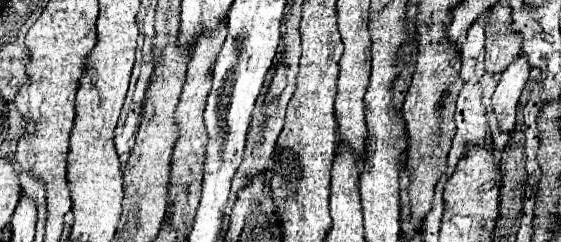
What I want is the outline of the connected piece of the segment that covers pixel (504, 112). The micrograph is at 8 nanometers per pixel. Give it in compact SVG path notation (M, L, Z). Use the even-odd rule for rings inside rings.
M523 54L511 62L503 76L501 82L497 84L497 90L493 94L493 112L499 120L499 126L505 132L511 132L515 128L515 112L517 112L517 102L521 96L521 90L529 78L529 62Z

